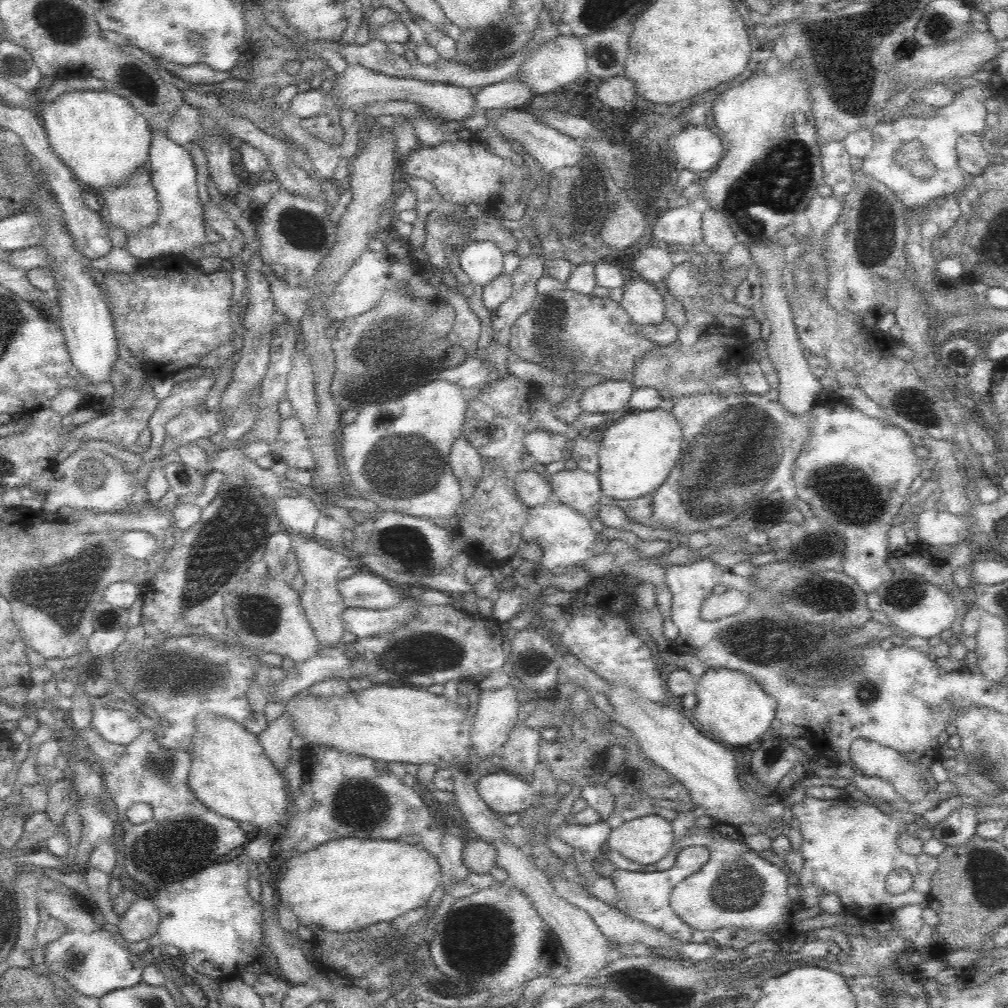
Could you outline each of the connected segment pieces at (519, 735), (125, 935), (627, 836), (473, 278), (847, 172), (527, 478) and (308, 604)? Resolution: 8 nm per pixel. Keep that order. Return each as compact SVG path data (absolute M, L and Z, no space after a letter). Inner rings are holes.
M518 721L510 731L509 739L501 746L504 764L510 764L512 774L523 778L532 774L540 765L538 752L541 731L534 730Z
M146 898L136 902L119 917L119 938L124 944L148 940L160 924L160 915L156 905Z
M660 815L624 821L607 838L610 849L640 864L666 860L674 842L671 822Z
M490 240L471 241L458 251L461 269L469 276L471 286L492 282L503 271L504 253Z
M842 140L827 142L821 147L823 183L826 183L838 198L848 195L853 186L855 170L850 166L849 158Z
M533 469L516 472L512 474L512 479L514 479L516 495L527 508L532 509L538 504L544 504L552 493L547 479Z
M291 533L291 549L296 555L299 569L299 584L301 605L306 617L312 625L312 630L316 638L324 646L334 646L341 642L345 632L342 615L346 605L340 591L338 591L338 576L344 568L351 567L353 556L351 550L343 547L324 547L317 544L312 539L304 539L300 535Z

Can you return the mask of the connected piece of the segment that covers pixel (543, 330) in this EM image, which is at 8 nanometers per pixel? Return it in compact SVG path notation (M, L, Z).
M547 290L534 296L532 306L520 314L512 325L509 348L516 354L542 369L554 370L554 374L568 376L576 372L582 378L584 372L597 374L604 380L632 381L636 358L650 352L655 344L639 331L640 324L631 320L618 301L596 297L570 290Z

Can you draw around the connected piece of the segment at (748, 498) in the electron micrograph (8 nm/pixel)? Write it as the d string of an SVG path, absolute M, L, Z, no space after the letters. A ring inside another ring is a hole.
M745 391L727 395L698 393L678 400L674 404L672 414L678 418L682 426L684 442L682 442L680 460L668 474L668 480L656 489L656 496L653 494L651 526L654 523L659 524L660 526L654 529L670 530L677 537L680 534L689 537L690 534L697 532L710 535L718 528L729 524L733 516L739 516L740 512L744 512L748 504L751 506L776 490L787 490L796 468L796 458L809 437L814 413L813 407L798 416L786 410L778 401L770 401L768 397L754 393L746 394ZM712 456L722 456L720 460L720 466L724 466L720 476L722 480L714 476L716 464L712 464Z

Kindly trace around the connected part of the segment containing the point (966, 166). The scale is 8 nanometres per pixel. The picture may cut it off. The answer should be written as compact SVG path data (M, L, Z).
M974 133L962 134L957 140L957 159L966 174L976 177L988 167L989 152L982 146L982 136Z

